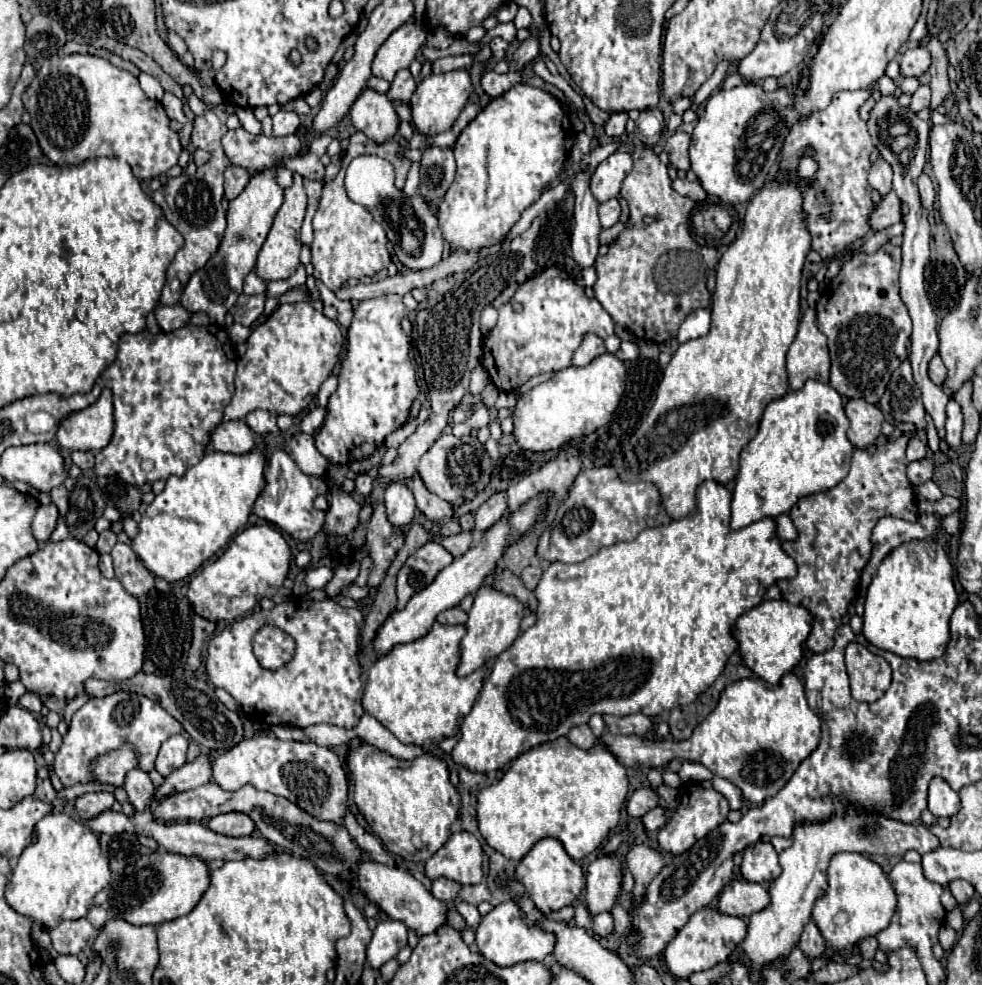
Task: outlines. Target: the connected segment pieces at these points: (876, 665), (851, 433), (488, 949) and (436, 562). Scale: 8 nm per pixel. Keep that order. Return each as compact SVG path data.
M855 641L845 651L845 667L851 681L851 695L861 703L877 701L891 685L889 663Z
M851 399L845 405L845 413L851 421L851 427L847 431L849 441L859 449L873 445L875 439L881 435L881 425L883 425L881 409L867 401Z
M513 899L497 905L491 913L487 913L475 933L477 933L475 945L479 953L499 967L509 967L521 961L545 961L555 947L553 933L541 929L535 923L529 923L521 913L521 907Z
M435 541L425 543L415 555L411 555L397 575L399 601L397 601L397 607L393 613L401 611L415 593L419 593L421 589L431 585L435 575L443 567L447 567L453 559L455 557L441 543L435 543Z

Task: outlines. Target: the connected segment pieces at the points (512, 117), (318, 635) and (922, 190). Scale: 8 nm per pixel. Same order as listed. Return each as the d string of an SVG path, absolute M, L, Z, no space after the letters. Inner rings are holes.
M515 85L501 97L491 99L453 145L457 175L441 205L437 205L439 227L449 249L477 253L501 243L517 217L557 179L573 143L571 121L551 93Z
M299 597L299 601L289 599L277 603L271 611L255 609L251 615L217 631L209 641L205 663L209 681L229 691L243 713L257 723L293 727L331 723L353 729L363 715L363 681L357 659L363 621L361 609L345 609L331 599L313 601L309 597ZM265 625L279 627L295 641L291 661L275 671L263 669L253 655L253 637Z
M921 175L919 177L919 195L921 195L921 203L925 209L933 209L933 201L935 201L935 189L933 189L933 183L929 179L929 175Z

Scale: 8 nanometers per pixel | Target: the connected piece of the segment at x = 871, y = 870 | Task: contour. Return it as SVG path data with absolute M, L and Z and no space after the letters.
M837 853L829 863L827 875L829 889L821 899L817 899L813 907L813 921L833 951L847 953L865 937L877 935L889 925L897 897L883 869L861 853Z

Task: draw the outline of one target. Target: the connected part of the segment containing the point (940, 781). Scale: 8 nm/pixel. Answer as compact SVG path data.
M933 777L929 783L929 811L935 817L953 817L959 811L959 795L943 777Z

